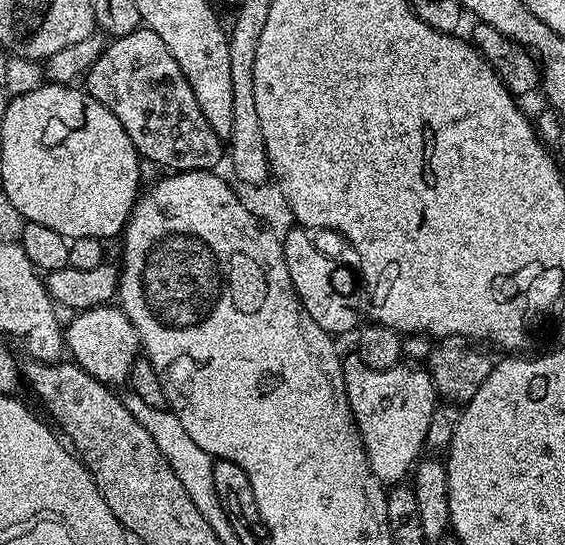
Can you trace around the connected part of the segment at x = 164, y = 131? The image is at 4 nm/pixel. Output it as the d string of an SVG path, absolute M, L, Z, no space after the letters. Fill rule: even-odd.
M142 27L122 37L112 38L106 44L105 50L97 56L93 66L84 74L83 88L99 103L103 103L103 107L110 109L119 119L119 123L123 123L123 131L127 131L131 143L146 162L154 161L157 165L166 165L166 170L169 171L213 171L223 161L222 138L216 137L207 119L203 119L203 111L199 111L199 103L195 103L195 95L179 63L171 59L171 51L167 51L163 39L159 39L155 31Z

